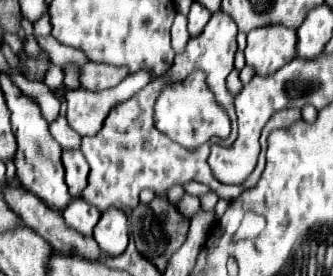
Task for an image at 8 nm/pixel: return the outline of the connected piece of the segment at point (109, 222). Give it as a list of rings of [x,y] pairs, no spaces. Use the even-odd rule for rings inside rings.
[[[110,208],[102,212],[102,218],[98,220],[98,226],[94,228],[94,240],[98,242],[104,254],[108,256],[122,254],[130,240],[126,214],[118,208]]]

